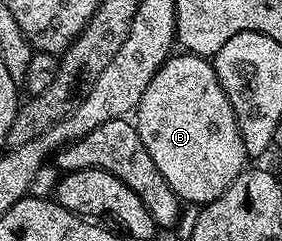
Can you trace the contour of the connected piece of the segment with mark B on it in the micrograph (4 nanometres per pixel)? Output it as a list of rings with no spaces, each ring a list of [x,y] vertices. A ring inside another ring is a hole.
[[[189,53],[171,54],[152,77],[136,108],[136,126],[148,157],[164,173],[179,199],[205,205],[236,181],[248,156],[234,110],[209,58]]]

